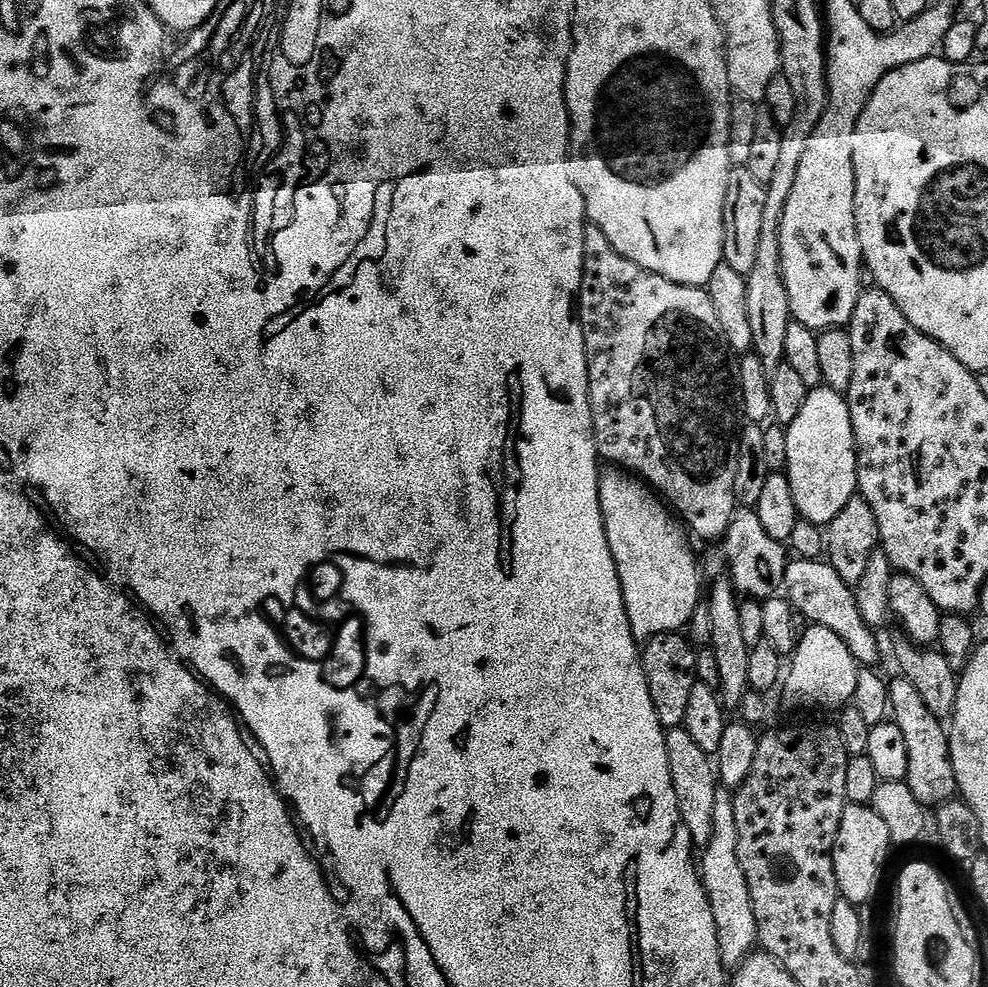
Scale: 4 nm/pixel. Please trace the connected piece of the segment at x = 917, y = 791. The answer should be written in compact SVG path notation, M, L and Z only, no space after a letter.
M897 678L896 681L893 679L888 685L888 693L891 719L906 737L906 747L910 757L910 770L906 783L914 793L914 798L918 798L918 802L924 805L925 809L935 810L947 800L953 799L958 792L954 762L948 745L949 729L945 721L930 714L930 709L926 706L926 702L922 702L914 682L903 678Z

